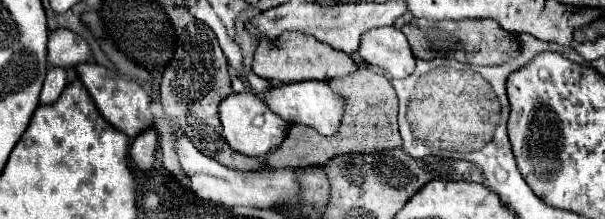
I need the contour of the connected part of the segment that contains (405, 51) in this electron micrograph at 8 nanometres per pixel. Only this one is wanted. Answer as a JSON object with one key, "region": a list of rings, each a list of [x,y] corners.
{"region":[[[376,28],[364,34],[358,54],[366,64],[378,66],[390,78],[406,78],[416,68],[406,36],[398,28]]]}

